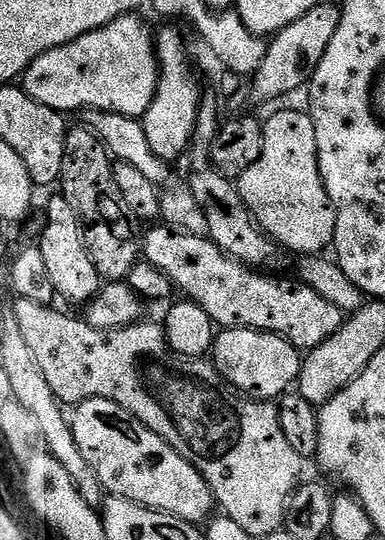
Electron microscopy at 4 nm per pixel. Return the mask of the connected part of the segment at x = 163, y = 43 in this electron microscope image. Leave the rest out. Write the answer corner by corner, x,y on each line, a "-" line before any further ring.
164,29
155,34
156,59
160,62
160,82
156,88
156,98
143,115
146,143
150,143
150,151
163,161
175,163
180,156
189,152
196,116
200,106
202,90
192,74
192,61
188,58
188,45
184,37
176,29

